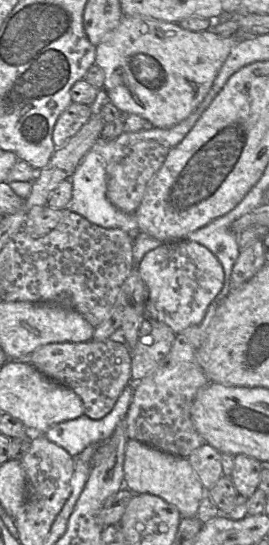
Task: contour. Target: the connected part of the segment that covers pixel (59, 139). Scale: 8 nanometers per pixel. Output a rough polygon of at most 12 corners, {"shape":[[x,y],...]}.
{"shape":[[72,102],[54,126],[56,148],[66,145],[92,116]]}

